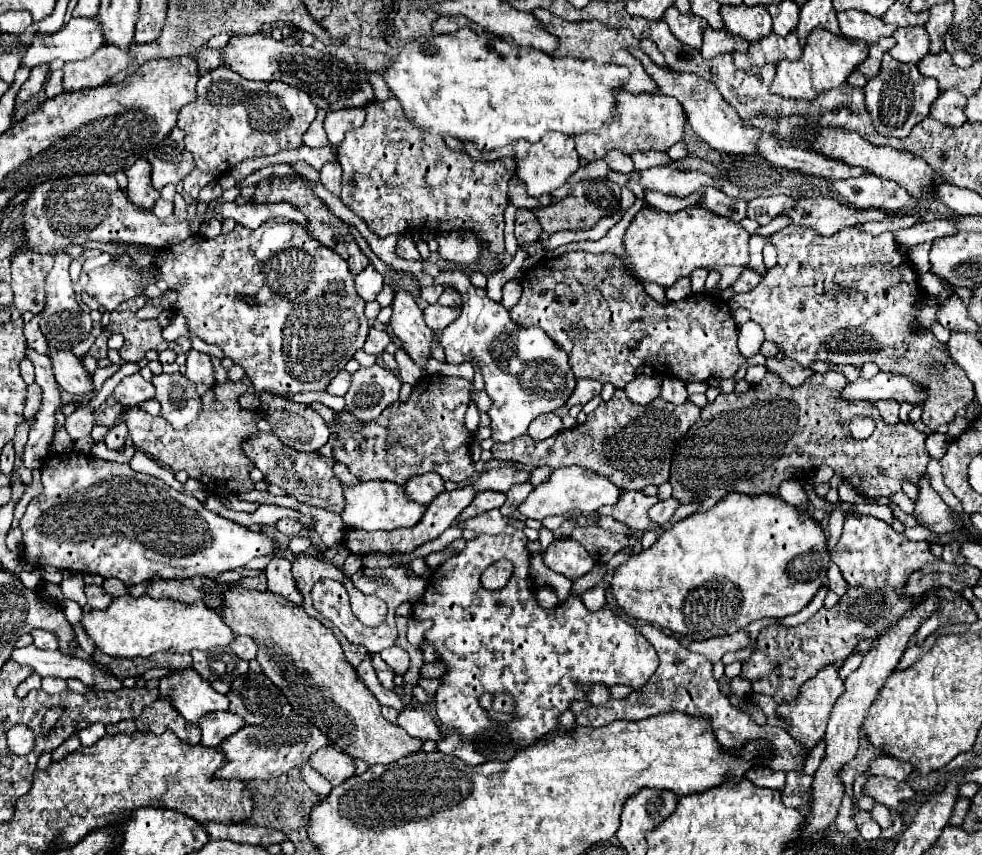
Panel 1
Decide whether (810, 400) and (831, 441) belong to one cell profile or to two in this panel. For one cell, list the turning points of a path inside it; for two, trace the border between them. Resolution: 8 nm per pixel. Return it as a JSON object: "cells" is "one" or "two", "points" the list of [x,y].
{"cells":"one","points":[[829,434],[830,441]]}

